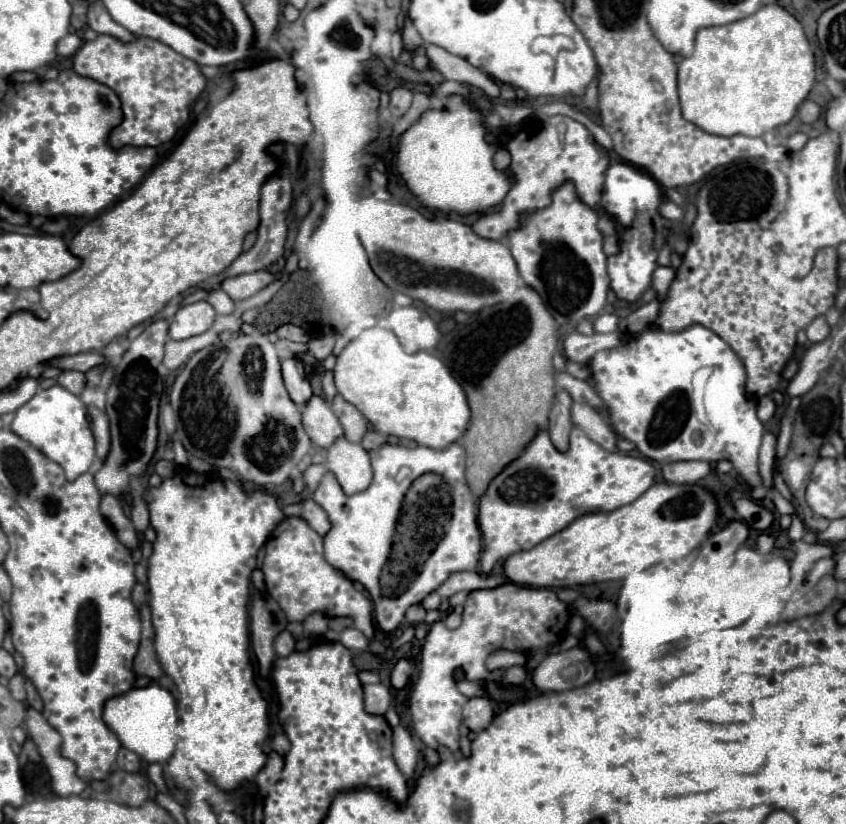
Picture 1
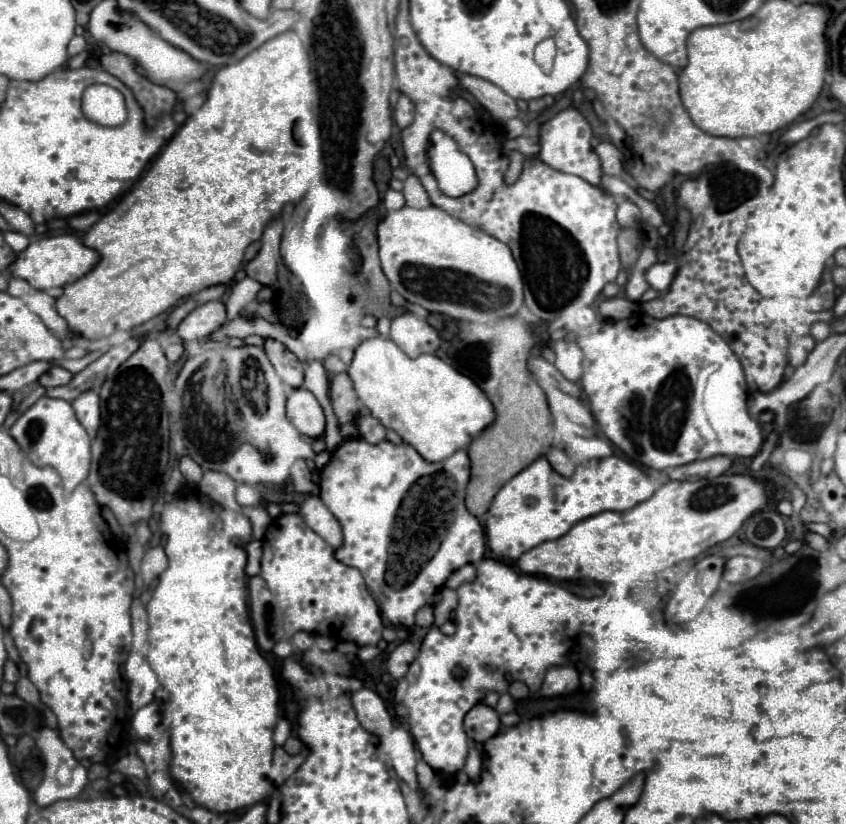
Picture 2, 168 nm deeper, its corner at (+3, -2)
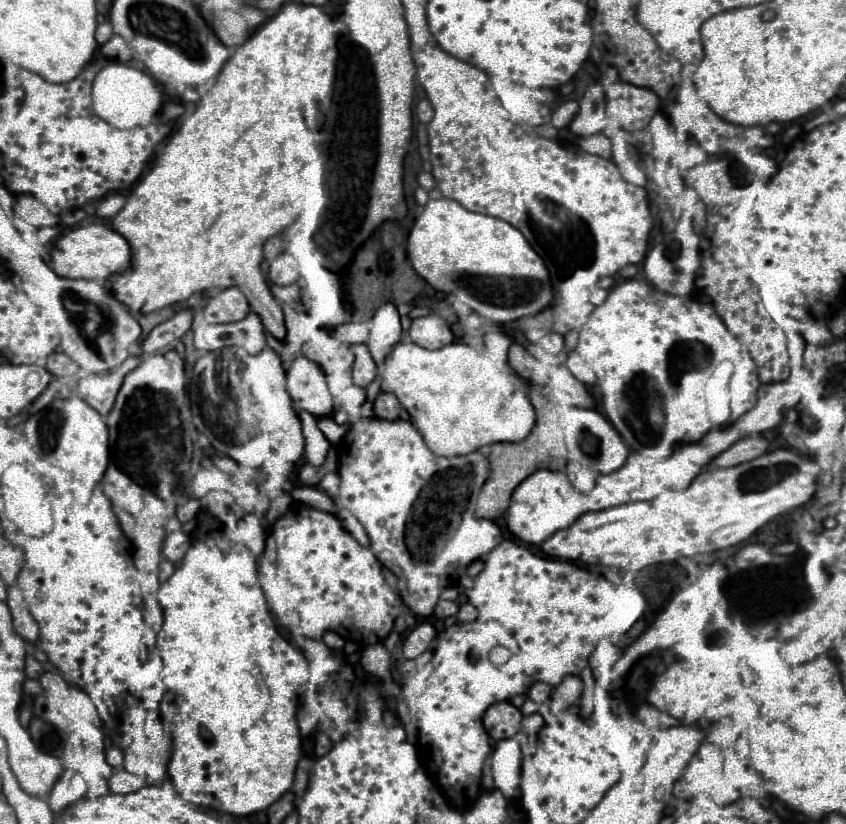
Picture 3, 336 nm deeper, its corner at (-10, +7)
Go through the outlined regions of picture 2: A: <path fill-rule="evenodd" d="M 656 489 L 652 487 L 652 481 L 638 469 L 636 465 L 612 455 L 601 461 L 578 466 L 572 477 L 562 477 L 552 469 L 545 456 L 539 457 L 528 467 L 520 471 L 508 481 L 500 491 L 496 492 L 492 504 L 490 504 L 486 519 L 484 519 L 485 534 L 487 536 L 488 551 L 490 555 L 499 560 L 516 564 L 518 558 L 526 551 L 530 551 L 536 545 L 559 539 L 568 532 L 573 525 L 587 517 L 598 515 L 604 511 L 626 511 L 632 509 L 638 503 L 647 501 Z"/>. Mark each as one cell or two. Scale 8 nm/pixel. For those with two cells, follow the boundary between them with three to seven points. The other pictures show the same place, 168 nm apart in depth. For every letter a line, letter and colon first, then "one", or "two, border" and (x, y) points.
A: one

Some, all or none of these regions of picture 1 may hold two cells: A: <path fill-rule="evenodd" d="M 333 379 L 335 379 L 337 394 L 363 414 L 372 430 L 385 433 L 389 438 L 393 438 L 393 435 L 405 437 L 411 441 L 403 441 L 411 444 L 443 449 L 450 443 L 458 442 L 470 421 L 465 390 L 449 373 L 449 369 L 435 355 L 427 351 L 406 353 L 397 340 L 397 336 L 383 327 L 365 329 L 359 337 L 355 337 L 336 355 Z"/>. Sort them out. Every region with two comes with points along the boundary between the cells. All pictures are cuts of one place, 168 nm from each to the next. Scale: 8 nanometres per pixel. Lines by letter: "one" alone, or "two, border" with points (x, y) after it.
A: one

